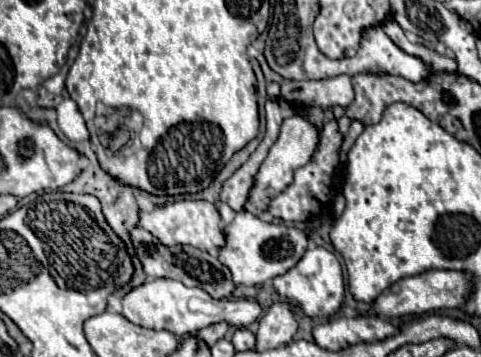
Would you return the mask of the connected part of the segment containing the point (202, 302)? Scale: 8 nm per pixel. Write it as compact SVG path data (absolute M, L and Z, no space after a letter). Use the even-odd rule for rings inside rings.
M154 278L142 286L130 290L122 298L122 314L138 326L154 330L170 330L176 336L184 338L216 322L230 322L232 326L248 326L262 316L262 306L256 300L214 300L210 294L198 288L188 288L172 278Z

